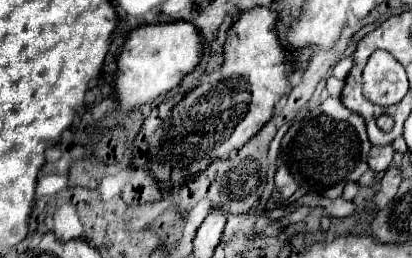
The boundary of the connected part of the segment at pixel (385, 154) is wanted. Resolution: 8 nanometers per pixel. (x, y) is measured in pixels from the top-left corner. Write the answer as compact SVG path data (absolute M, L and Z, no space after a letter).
M390 144L386 146L372 146L370 154L368 154L368 166L372 172L386 172L390 162L392 162L392 156L394 156L394 148Z

